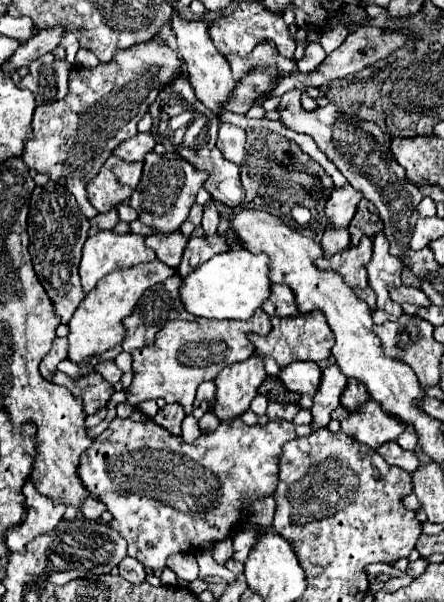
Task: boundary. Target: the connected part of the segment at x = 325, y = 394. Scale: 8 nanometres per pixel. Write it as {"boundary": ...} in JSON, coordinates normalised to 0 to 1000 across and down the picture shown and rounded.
{"boundary":[[[739,606],[725,616],[725,643],[716,656],[707,659],[707,676],[703,676],[703,713],[734,709],[743,703],[743,686],[766,673],[766,656],[779,650],[784,630],[761,626],[761,610]]]}

